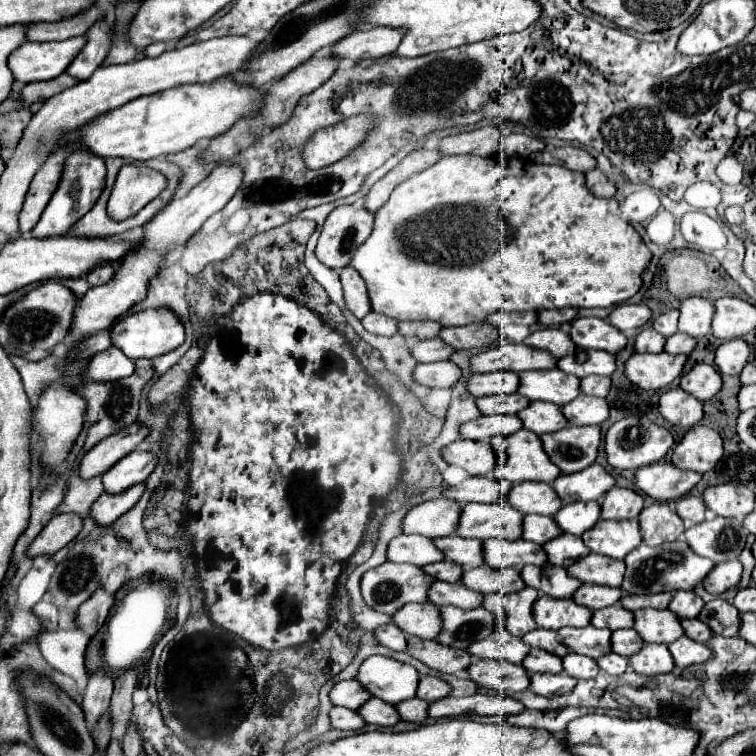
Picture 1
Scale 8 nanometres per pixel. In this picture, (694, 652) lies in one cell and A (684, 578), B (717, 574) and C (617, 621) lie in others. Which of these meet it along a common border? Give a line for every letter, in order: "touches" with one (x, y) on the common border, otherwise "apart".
A: apart
B: apart
C: apart

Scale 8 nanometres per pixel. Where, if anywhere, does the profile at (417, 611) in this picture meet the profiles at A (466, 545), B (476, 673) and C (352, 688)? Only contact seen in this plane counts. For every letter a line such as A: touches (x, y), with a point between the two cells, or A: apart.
A: apart
B: apart
C: apart

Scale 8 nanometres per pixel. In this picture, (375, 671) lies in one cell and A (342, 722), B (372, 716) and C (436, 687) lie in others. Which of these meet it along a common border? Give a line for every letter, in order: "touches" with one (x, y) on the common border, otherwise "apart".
A: apart
B: touches (383, 700)
C: touches (417, 685)

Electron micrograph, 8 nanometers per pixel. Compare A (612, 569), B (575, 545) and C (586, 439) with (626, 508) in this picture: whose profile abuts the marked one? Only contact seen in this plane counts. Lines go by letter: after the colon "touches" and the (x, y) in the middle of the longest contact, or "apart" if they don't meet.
A: apart
B: apart
C: apart

